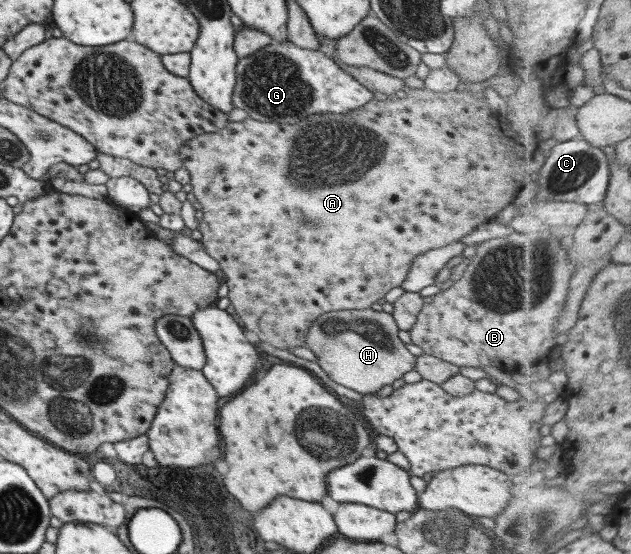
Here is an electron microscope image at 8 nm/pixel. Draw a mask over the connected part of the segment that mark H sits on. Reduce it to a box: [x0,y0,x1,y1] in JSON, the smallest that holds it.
[304,308,416,395]

